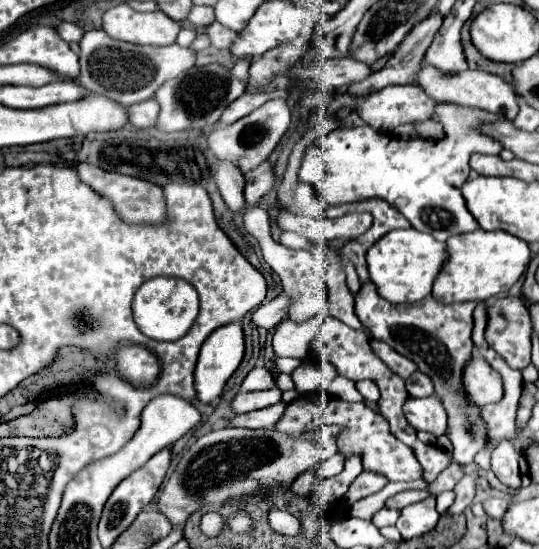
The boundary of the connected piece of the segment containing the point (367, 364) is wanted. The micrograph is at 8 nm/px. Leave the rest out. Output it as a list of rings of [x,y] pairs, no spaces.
[[[326,317],[322,323],[322,329],[318,331],[318,335],[312,341],[312,353],[328,363],[332,363],[338,371],[338,375],[352,379],[352,381],[360,381],[360,379],[372,379],[378,389],[380,389],[380,397],[398,397],[396,401],[404,401],[404,397],[408,395],[404,389],[404,379],[398,377],[396,373],[392,373],[384,361],[380,361],[380,357],[376,357],[372,353],[370,347],[370,337],[366,335],[364,341],[364,331],[356,331],[356,329],[348,329],[348,325],[344,325],[342,321],[336,321],[334,317]]]

